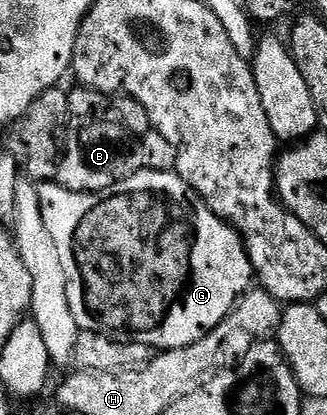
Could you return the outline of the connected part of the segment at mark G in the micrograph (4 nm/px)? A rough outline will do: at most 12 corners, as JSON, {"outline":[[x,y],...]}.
{"outline":[[177,172],[39,188],[78,330],[154,351],[254,284]]}

